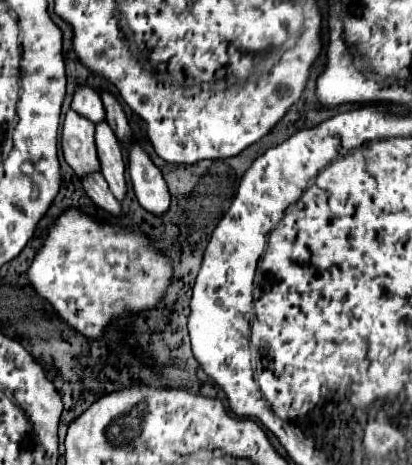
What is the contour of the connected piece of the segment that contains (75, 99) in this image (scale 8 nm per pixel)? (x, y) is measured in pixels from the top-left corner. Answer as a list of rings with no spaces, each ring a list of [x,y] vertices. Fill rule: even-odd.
[[[78,85],[74,89],[74,95],[72,95],[72,109],[78,111],[80,115],[88,117],[90,121],[98,123],[102,121],[104,115],[104,105],[102,105],[102,99],[100,99],[100,93],[88,85]]]

